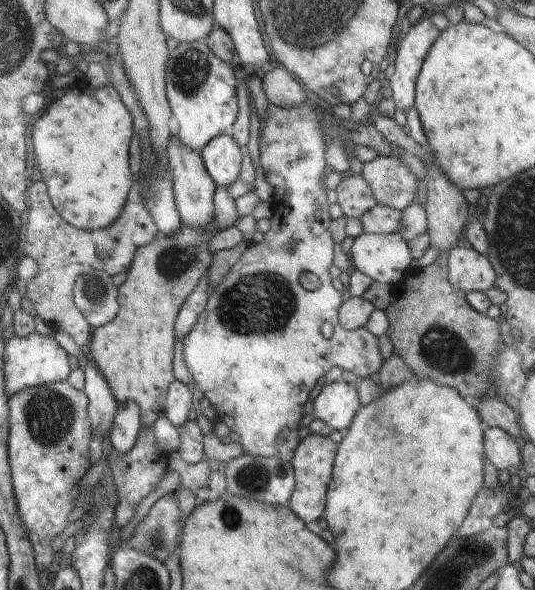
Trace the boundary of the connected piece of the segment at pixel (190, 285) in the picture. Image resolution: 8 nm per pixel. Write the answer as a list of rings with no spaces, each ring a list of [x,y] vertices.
[[[214,224],[204,228],[190,228],[184,225],[182,232],[174,236],[162,236],[154,243],[140,248],[132,270],[126,282],[120,287],[120,313],[115,320],[96,330],[92,338],[90,358],[100,364],[110,386],[121,406],[136,402],[142,412],[142,424],[145,428],[155,429],[158,420],[168,417],[167,396],[172,384],[176,383],[174,374],[174,356],[176,356],[176,324],[180,312],[188,298],[200,286],[202,278],[210,273],[213,255],[210,254],[210,240],[219,232]]]

